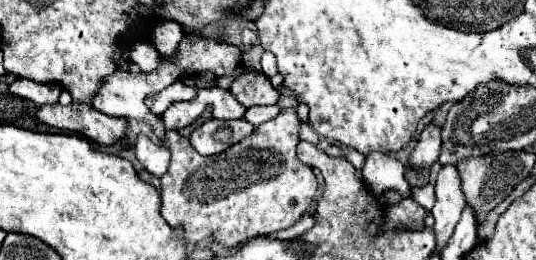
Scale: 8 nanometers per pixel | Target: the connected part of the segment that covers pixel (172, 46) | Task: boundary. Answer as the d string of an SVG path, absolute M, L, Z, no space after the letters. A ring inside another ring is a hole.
M161 21L153 27L151 39L153 39L155 49L161 53L161 57L173 59L177 55L179 43L183 39L183 29L175 21Z

